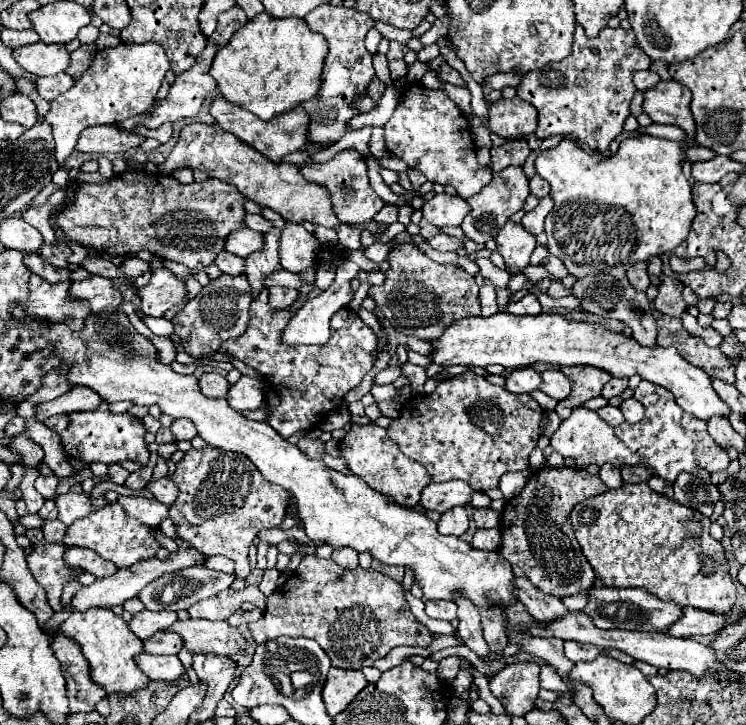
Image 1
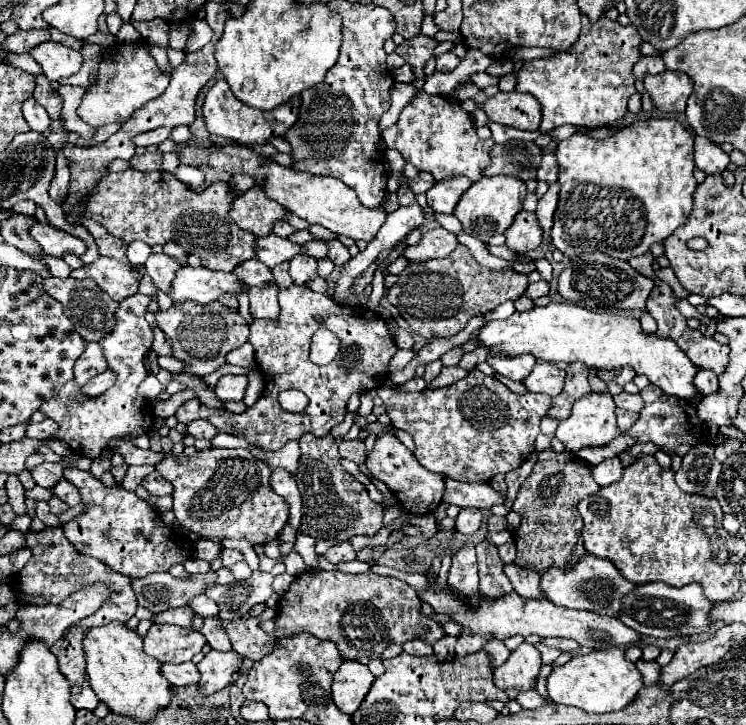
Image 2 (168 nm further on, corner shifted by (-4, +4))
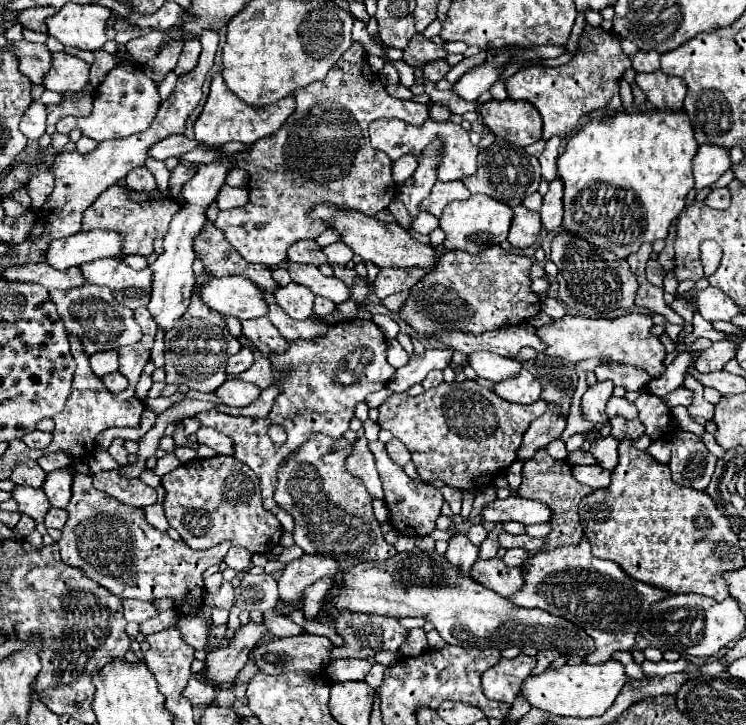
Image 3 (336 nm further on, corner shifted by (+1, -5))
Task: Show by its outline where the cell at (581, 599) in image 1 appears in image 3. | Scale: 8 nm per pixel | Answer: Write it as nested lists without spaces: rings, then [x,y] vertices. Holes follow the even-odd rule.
[[[585,536],[575,546],[561,546],[551,552],[531,556],[529,566],[523,570],[523,578],[523,588],[509,600],[515,606],[541,608],[581,626],[595,642],[595,650],[585,658],[589,664],[603,664],[611,660],[615,650],[633,650],[639,624],[645,620],[647,610],[651,610],[655,602],[673,596],[667,590],[659,590],[627,576],[623,568],[611,560],[591,556],[591,544]]]

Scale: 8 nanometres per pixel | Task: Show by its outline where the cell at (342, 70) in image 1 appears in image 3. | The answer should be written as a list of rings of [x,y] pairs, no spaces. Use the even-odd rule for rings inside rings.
[[[353,42],[351,48],[339,58],[339,62],[327,72],[327,78],[321,82],[313,82],[303,90],[295,90],[295,110],[287,118],[287,122],[271,136],[257,140],[249,152],[231,154],[239,168],[249,172],[249,204],[233,210],[219,212],[213,222],[227,238],[227,242],[251,264],[277,266],[287,258],[287,248],[299,240],[315,240],[329,226],[322,220],[309,215],[311,208],[319,202],[331,202],[333,206],[341,206],[343,210],[357,210],[361,214],[373,216],[379,210],[385,210],[395,198],[397,184],[393,180],[391,168],[393,160],[387,154],[373,150],[367,142],[369,124],[379,118],[399,118],[407,124],[421,126],[429,108],[423,104],[415,104],[411,100],[397,100],[389,96],[379,78],[373,78],[373,72],[367,64],[367,54],[361,44]]]

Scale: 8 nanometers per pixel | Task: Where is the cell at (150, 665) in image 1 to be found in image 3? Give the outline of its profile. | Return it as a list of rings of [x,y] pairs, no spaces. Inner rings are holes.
[[[191,678],[189,680],[189,684],[187,684],[187,690],[183,692],[189,700],[191,700],[191,704],[195,704],[195,706],[199,706],[199,704],[213,704],[215,702],[215,688],[213,686],[209,686],[209,684],[203,684],[203,682],[199,682],[199,680],[195,680],[195,678]]]

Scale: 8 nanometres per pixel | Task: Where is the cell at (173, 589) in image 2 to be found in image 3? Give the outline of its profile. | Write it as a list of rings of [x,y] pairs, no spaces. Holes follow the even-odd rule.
[[[123,600],[123,612],[127,622],[145,622],[157,614],[155,606],[151,602],[141,602],[141,600]]]

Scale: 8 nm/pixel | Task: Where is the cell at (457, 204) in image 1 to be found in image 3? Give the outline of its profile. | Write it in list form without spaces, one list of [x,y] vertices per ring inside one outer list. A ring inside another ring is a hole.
[[[453,180],[453,182],[435,182],[435,186],[431,188],[431,194],[419,204],[419,210],[433,214],[435,218],[441,216],[443,208],[453,202],[453,200],[467,200],[471,194],[465,188],[465,184],[461,180]]]

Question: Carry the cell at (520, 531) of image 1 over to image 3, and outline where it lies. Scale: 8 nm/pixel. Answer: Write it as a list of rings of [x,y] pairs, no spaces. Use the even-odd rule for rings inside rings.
[[[539,450],[531,460],[527,460],[523,464],[523,482],[519,486],[519,496],[521,498],[529,498],[529,500],[541,500],[545,502],[551,510],[551,526],[553,532],[547,536],[547,546],[539,552],[545,550],[555,550],[559,546],[567,546],[567,544],[577,544],[583,536],[583,528],[577,516],[577,504],[581,502],[583,496],[587,496],[591,492],[589,486],[583,486],[581,482],[577,482],[571,474],[571,466],[565,460],[555,460],[547,454],[547,450]]]

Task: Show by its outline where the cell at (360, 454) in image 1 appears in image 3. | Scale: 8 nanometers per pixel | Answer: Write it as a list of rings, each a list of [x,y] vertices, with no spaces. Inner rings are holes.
[[[375,440],[375,442],[369,442],[369,450],[371,454],[375,456],[375,466],[377,466],[377,472],[381,476],[381,482],[383,482],[383,500],[389,508],[389,514],[391,514],[391,524],[395,526],[395,530],[403,536],[429,536],[435,528],[437,528],[437,518],[441,514],[441,506],[443,506],[443,496],[437,488],[433,486],[427,486],[427,484],[421,484],[421,482],[415,482],[411,480],[401,466],[397,466],[395,462],[391,462],[391,458],[387,456],[387,450],[385,450],[385,444],[381,440]]]

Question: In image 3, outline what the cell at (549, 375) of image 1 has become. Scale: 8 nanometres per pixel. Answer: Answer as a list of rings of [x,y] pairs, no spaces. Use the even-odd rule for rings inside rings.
[[[521,370],[517,376],[511,376],[511,378],[505,378],[503,382],[493,384],[491,392],[495,392],[499,398],[505,398],[507,402],[533,404],[539,400],[541,384],[537,378],[533,378],[531,372]]]

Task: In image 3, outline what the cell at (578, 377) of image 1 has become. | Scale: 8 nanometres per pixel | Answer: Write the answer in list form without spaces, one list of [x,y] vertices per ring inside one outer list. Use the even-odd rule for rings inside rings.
[[[549,404],[545,414],[539,416],[537,420],[533,420],[529,430],[523,434],[523,446],[517,456],[519,462],[531,460],[537,450],[545,448],[549,442],[557,440],[563,434],[567,422],[559,414],[561,414],[561,408],[555,404]]]

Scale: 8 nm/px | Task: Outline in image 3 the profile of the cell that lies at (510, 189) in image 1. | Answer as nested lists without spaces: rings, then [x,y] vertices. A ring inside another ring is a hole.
[[[485,194],[471,196],[469,200],[463,202],[449,202],[449,206],[443,210],[439,218],[439,228],[445,232],[443,246],[447,250],[465,250],[469,254],[481,254],[489,246],[507,240],[511,218],[513,218],[513,210],[507,204],[497,202]]]

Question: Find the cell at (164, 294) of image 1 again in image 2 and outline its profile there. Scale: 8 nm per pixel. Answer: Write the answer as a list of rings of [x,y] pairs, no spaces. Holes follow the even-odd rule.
[[[188,265],[180,267],[176,271],[176,277],[172,281],[172,289],[168,291],[172,303],[208,303],[216,301],[222,293],[240,293],[244,289],[244,283],[236,279],[232,273],[224,271],[212,271],[206,267],[192,269]]]

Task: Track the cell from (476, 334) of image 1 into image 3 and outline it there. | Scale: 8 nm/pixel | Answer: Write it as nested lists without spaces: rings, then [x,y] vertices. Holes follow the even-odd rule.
[[[629,312],[621,318],[613,320],[595,320],[583,316],[565,316],[549,326],[541,326],[537,330],[539,338],[547,344],[547,354],[559,358],[563,362],[581,362],[587,358],[603,358],[609,362],[631,364],[647,370],[653,378],[659,378],[665,372],[663,358],[666,356],[665,346],[657,336],[651,334],[653,320],[649,314]]]

